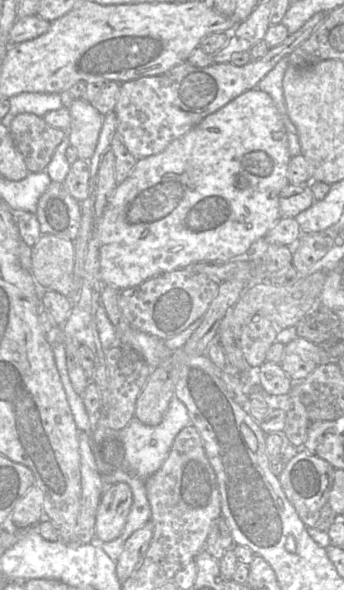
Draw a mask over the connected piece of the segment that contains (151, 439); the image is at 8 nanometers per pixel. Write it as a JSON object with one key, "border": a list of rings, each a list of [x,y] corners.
{"border":[[[176,396],[171,399],[168,409],[157,426],[148,426],[133,417],[130,423],[119,431],[123,445],[124,458],[120,467],[113,473],[102,476],[105,486],[115,483],[127,483],[133,495],[133,501],[124,529],[119,537],[109,542],[98,542],[106,554],[116,561],[122,553],[125,541],[151,518],[151,508],[146,495],[145,482],[163,465],[177,434],[190,424],[190,417],[186,406]]]}

